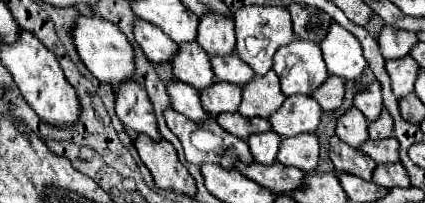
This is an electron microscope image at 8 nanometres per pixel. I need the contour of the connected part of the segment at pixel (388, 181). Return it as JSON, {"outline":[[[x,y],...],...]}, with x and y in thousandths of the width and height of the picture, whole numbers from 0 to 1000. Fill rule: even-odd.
{"outline":[[[906,803],[906,813],[887,813],[878,842],[878,901],[896,911],[896,921],[962,921],[962,872],[958,842],[948,842],[944,803]]]}

